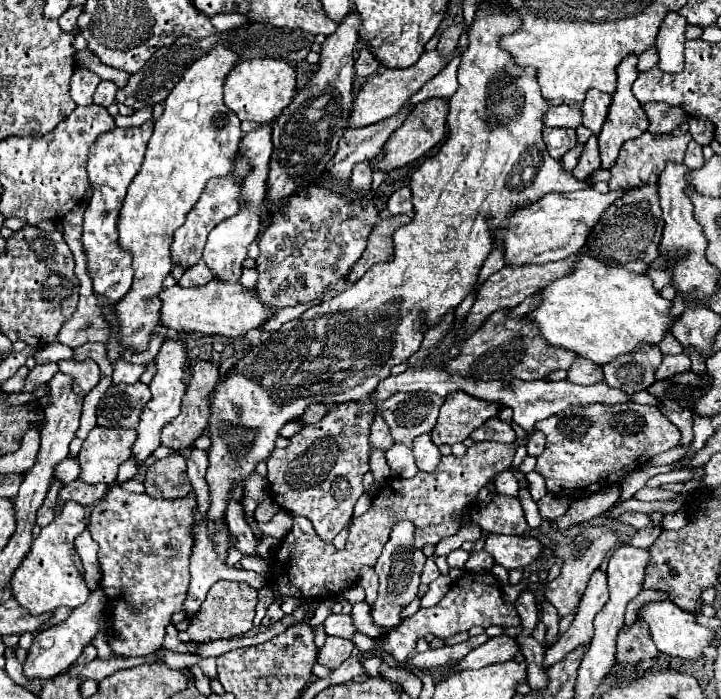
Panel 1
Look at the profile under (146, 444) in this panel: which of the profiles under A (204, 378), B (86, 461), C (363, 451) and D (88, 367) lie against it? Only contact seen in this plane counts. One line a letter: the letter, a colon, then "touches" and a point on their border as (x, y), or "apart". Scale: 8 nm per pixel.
A: touches (174, 416)
B: touches (134, 440)
C: apart
D: apart

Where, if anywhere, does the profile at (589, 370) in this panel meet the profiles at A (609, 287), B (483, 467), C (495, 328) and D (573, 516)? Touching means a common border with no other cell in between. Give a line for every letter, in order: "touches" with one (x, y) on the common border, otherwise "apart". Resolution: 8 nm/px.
A: touches (590, 361)
B: apart
C: touches (573, 364)
D: apart

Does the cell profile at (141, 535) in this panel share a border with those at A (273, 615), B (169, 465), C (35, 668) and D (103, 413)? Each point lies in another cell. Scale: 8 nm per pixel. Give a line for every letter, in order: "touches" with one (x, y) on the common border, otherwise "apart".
A: apart
B: touches (166, 498)
C: touches (107, 602)
D: apart

